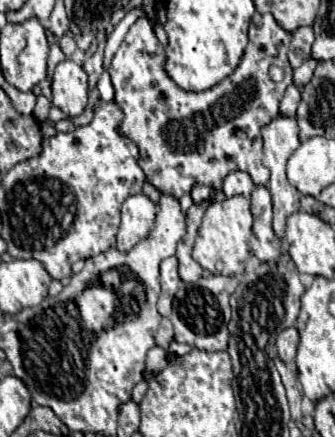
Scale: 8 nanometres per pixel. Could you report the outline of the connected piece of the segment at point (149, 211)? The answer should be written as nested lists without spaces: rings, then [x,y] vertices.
[[[141,192],[129,196],[121,206],[121,226],[117,234],[117,248],[121,252],[131,250],[147,232],[151,232],[155,222],[155,204]]]

